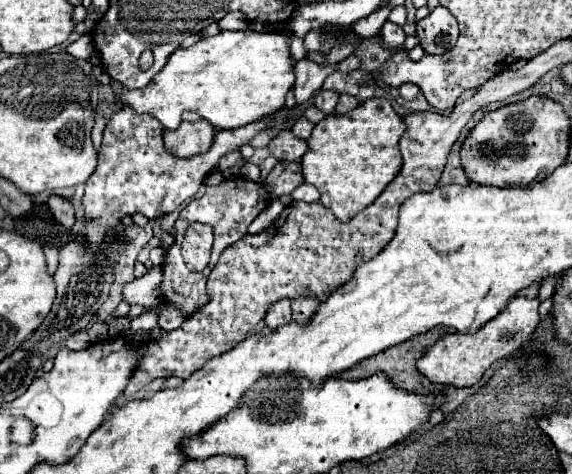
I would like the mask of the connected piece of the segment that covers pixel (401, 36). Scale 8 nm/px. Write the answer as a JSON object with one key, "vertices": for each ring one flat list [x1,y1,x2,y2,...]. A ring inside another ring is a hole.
{"vertices":[[391,22,383,24,383,28,381,28,381,42,387,48,401,48,403,40,405,40,405,32,403,32,401,26,391,24]]}

